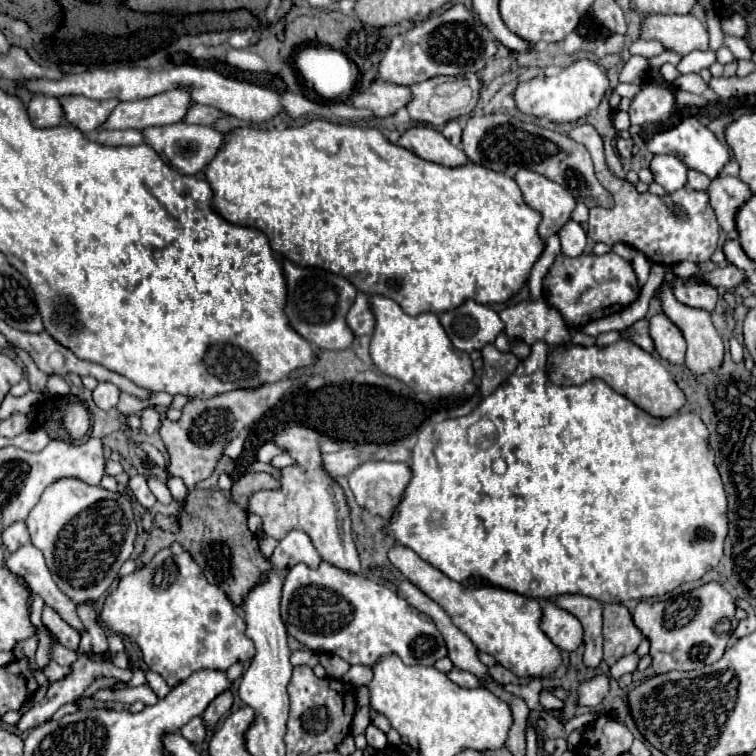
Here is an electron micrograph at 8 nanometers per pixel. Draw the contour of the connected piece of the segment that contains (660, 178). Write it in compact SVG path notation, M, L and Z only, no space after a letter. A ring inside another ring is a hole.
M670 154L654 156L650 162L650 170L654 174L654 180L666 188L666 192L676 192L682 186L686 186L686 166L680 158Z

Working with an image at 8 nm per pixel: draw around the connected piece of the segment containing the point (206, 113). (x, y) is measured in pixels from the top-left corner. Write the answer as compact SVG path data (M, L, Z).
M194 104L184 122L190 122L190 124L202 124L202 126L212 126L216 124L218 120L222 118L222 112L218 108L208 108L208 106L202 106L202 104Z

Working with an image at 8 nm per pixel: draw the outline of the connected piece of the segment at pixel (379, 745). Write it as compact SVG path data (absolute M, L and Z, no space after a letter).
M370 724L368 728L366 728L366 738L368 738L368 744L374 748L374 750L384 750L386 748L386 734L380 730L380 728L376 728L374 724Z

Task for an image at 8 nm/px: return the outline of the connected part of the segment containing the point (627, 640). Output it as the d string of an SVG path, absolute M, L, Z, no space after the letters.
M604 604L604 636L606 636L606 664L612 666L618 658L632 654L644 640L634 626L632 616L624 604Z

